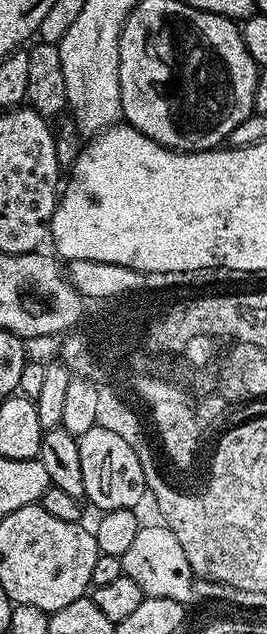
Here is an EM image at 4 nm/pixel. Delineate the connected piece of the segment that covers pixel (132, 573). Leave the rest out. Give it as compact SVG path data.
M162 524L140 525L136 538L129 544L122 560L124 575L129 580L136 582L143 589L146 597L177 600L184 604L194 603L195 573L189 568L189 560L185 556L185 551L181 549L177 536L173 536L173 532L168 526Z

